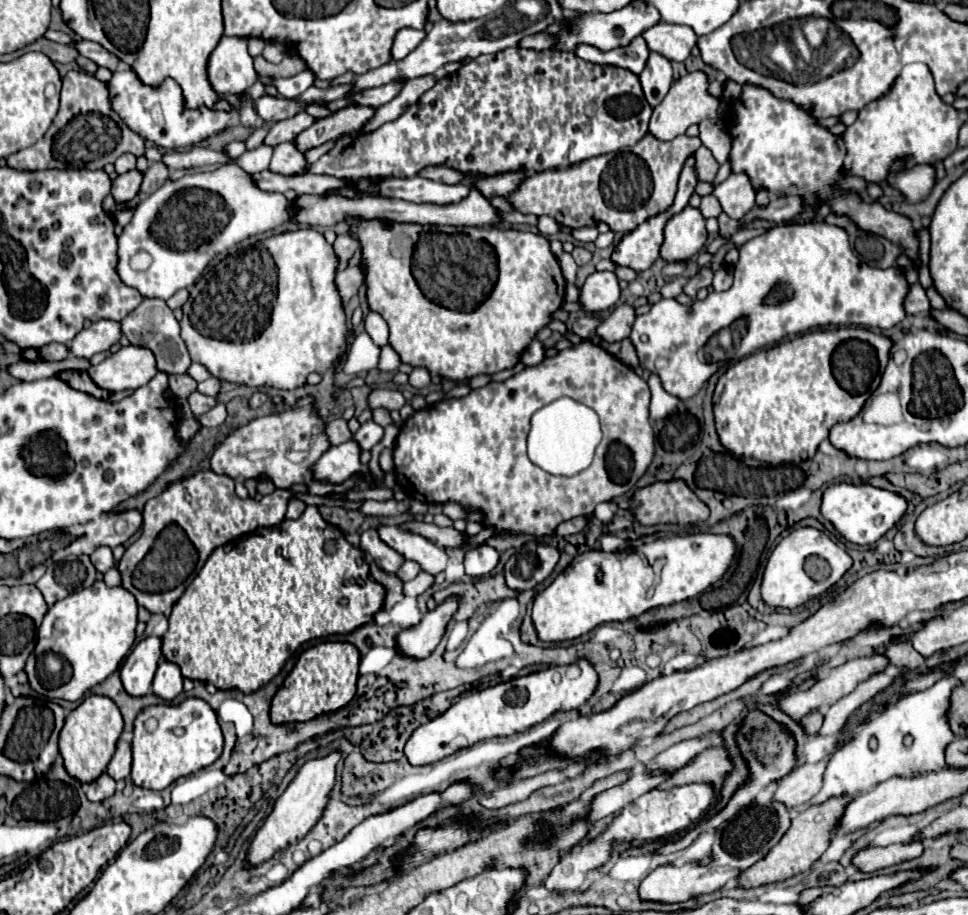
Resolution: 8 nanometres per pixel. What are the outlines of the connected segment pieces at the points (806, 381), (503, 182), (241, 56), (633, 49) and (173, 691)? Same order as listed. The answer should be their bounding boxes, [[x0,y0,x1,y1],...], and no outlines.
[[714,326,890,464],[476,172,522,198],[206,36,256,94],[576,36,650,74],[152,660,182,702]]

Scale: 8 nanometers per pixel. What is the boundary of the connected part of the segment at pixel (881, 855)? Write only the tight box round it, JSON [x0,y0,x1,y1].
[852,840,924,872]

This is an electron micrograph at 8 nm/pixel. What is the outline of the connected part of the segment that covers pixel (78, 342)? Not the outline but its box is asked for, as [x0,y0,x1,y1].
[70,320,122,358]

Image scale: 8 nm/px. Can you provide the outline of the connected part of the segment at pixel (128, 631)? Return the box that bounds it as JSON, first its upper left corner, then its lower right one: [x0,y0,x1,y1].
[24,582,138,702]

